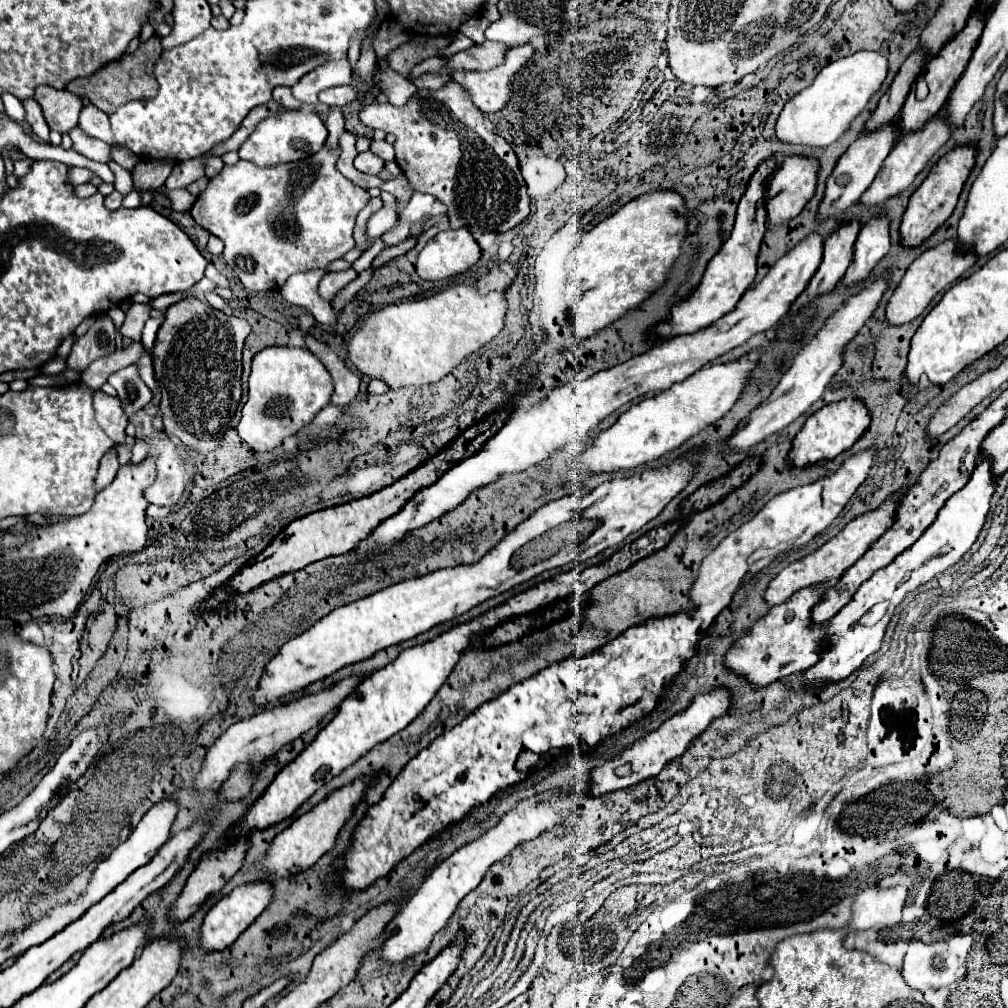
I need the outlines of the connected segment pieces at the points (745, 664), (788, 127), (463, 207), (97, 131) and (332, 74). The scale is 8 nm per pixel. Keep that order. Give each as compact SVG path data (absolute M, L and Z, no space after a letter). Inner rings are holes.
M829 582L813 584L793 594L789 602L773 606L765 618L757 620L751 626L751 632L745 638L735 642L733 650L729 650L725 656L725 664L737 674L743 674L757 688L763 688L797 670L811 668L825 652L825 634L827 634L827 624L813 624L811 612L823 600L829 588L831 588Z
M855 52L827 64L813 84L795 94L781 110L775 122L775 138L783 144L803 144L813 148L827 148L849 130L853 118L867 106L869 98L881 88L887 76L887 60L877 52Z
M455 80L447 82L439 90L417 90L405 106L391 106L373 102L359 112L359 120L369 128L381 128L383 132L395 134L398 145L395 149L395 162L407 176L411 192L423 192L435 196L449 210L451 228L467 228L469 232L505 232L521 224L529 216L531 198L527 194L525 180L519 170L517 156L505 138L489 132L485 128L483 112L473 104L467 88Z
M93 104L85 106L81 110L81 116L79 116L79 128L83 132L87 132L89 136L93 138L99 138L99 140L105 140L107 144L113 146L113 136L111 136L111 126L109 126L109 118L103 110L95 108Z
M339 58L339 60L329 60L323 66L311 70L309 74L305 74L291 90L295 94L295 98L307 102L307 104L317 104L317 94L325 88L333 88L333 86L345 86L351 84L351 66L347 58Z

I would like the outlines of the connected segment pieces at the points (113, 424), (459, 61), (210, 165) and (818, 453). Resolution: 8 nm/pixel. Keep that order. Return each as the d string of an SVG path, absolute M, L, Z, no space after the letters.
M99 390L99 392L95 392L93 408L95 408L95 416L97 416L97 422L103 428L103 432L115 444L125 442L127 418L125 418L125 412L121 410L119 398L113 398L113 396L109 396L109 394L105 394L105 392Z
M497 42L475 44L465 52L457 52L449 58L449 70L489 70L499 66L505 56L505 46Z
M211 156L206 160L205 164L205 176L209 179L213 178L224 167L224 162L222 161L221 157L214 157Z
M851 396L851 398L823 406L821 410L817 410L815 414L811 414L807 418L801 432L793 438L793 446L789 450L791 466L793 468L807 468L807 466L813 466L819 462L833 460L841 452L849 450L865 434L865 430L869 428L869 422L871 422L871 414L869 414L867 404L861 398Z

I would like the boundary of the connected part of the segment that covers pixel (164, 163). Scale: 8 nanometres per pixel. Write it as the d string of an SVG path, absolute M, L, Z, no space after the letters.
M141 160L133 174L133 186L139 190L159 190L171 174L175 160Z

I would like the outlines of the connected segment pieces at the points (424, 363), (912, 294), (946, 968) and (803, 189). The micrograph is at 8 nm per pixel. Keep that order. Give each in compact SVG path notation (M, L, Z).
M455 284L429 298L401 300L369 314L357 334L349 340L349 360L361 374L381 378L389 388L439 382L463 358L501 332L505 312L505 290L479 294L475 284Z
M947 240L935 248L925 250L905 272L901 284L893 290L893 296L889 298L887 306L885 306L885 316L887 322L891 326L899 326L899 324L907 324L911 320L915 320L917 316L923 314L923 310L929 306L929 302L943 292L945 288L949 288L953 282L957 282L973 264L977 258L973 256L959 256L955 252L955 244L957 240Z
M919 940L909 942L901 974L911 988L923 992L925 988L949 986L957 976L957 972L959 958L949 950L947 942L933 944L923 944Z
M793 156L793 158L787 158L783 164L779 164L779 168L769 176L767 188L765 188L765 198L767 198L765 210L767 210L769 230L773 230L779 224L787 224L803 210L803 206L815 192L815 182L817 182L815 176L817 176L817 162L809 158Z

